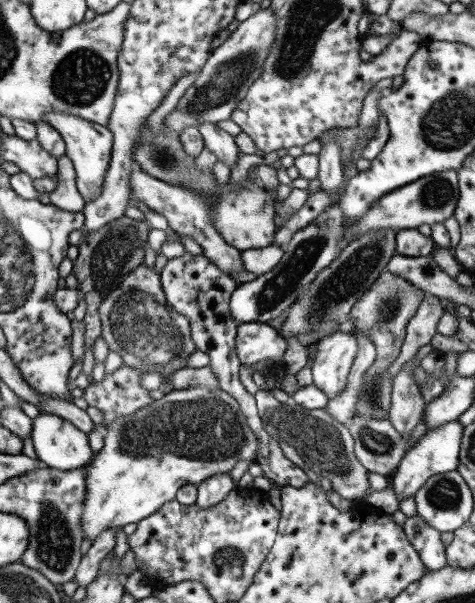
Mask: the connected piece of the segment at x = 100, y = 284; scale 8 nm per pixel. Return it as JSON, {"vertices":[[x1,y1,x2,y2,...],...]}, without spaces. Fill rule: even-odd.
{"vertices":[[118,217,104,224,99,230,84,234,77,245,77,256,72,262,71,273,77,281,82,293,84,308,83,342,92,349,94,340,101,336,101,324,98,317,98,305,108,297,110,291,116,289,124,275,128,275,136,265,143,263,144,245,147,243,149,225,130,217]]}

